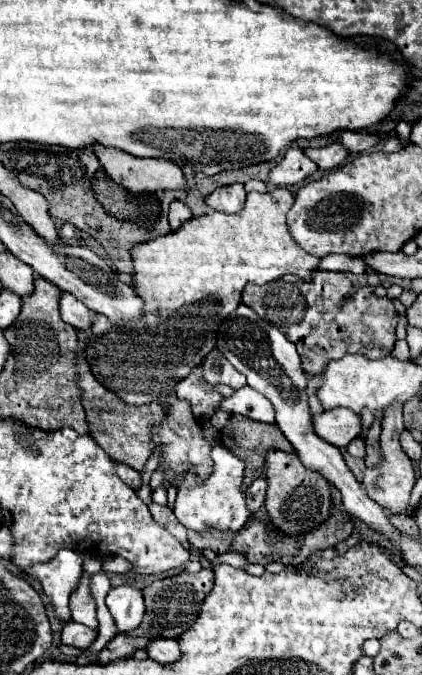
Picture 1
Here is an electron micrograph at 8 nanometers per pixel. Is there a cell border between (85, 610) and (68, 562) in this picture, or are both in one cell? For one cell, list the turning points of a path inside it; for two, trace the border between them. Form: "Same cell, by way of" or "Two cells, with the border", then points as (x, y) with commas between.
Two cells, with the border (71, 619), (72, 615), (69, 609), (69, 599), (71, 598), (71, 595), (77, 590), (77, 587), (79, 586), (81, 577), (83, 576), (84, 572)

